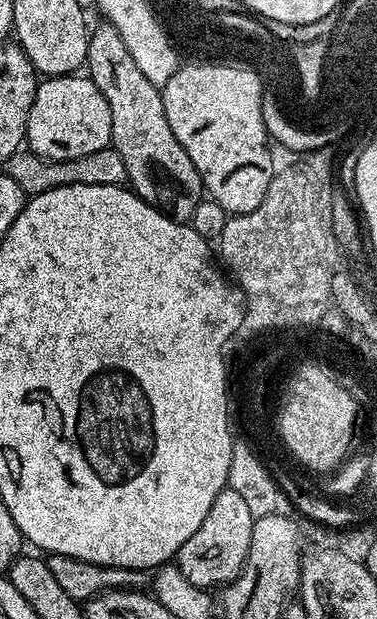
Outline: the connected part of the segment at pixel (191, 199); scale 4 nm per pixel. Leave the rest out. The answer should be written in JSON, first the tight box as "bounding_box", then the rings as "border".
{"bounding_box":[84,21,204,221],"border":[[[105,21],[90,31],[90,44],[84,64],[88,77],[104,93],[108,109],[112,109],[112,137],[114,150],[124,157],[124,169],[134,194],[146,203],[163,211],[170,219],[188,221],[194,207],[204,198],[202,175],[192,165],[188,153],[176,141],[168,120],[164,117],[163,102],[158,101],[159,88],[140,73],[124,37]]]}

